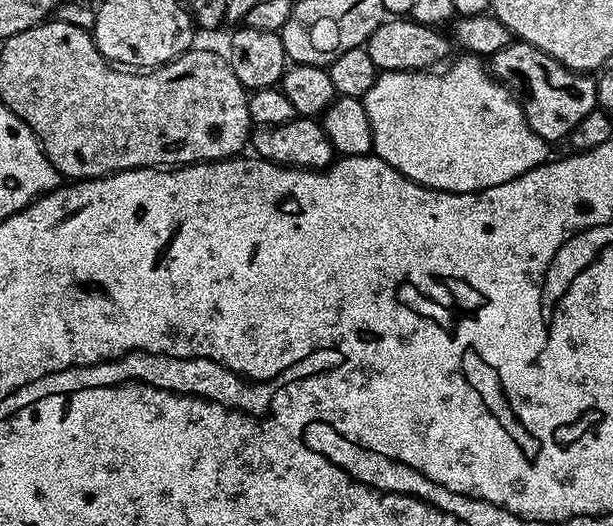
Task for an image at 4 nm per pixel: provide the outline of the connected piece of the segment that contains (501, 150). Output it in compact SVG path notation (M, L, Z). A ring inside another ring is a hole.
M464 54L461 57L461 60L453 59L443 70L380 72L374 86L370 86L370 90L362 98L366 117L369 119L370 130L372 131L372 152L374 155L382 162L394 166L394 170L398 170L403 176L410 178L416 184L421 184L427 188L436 188L439 192L482 192L485 188L498 186L502 182L510 182L514 178L526 174L526 170L545 163L550 156L550 153L548 153L549 141L544 140L538 134L534 134L534 130L526 122L524 111L520 108L520 101L492 75L486 67L485 61L471 54Z

